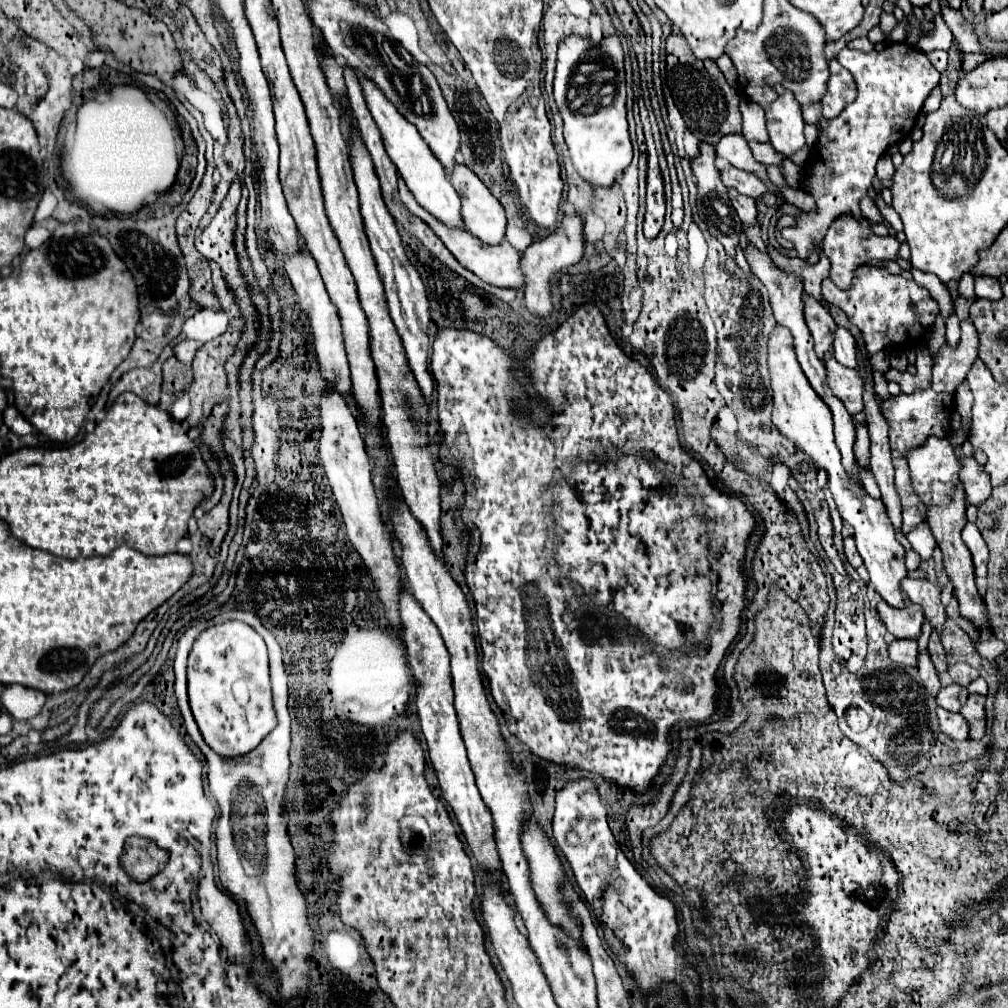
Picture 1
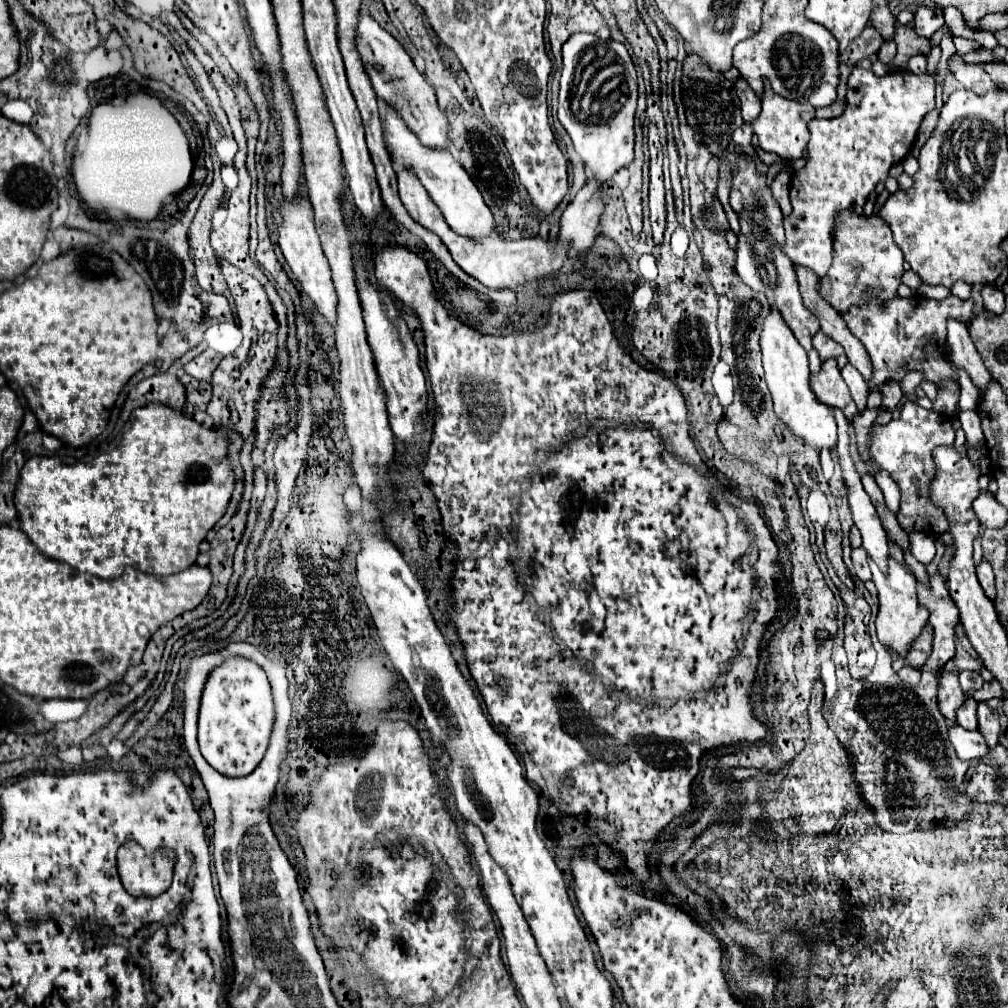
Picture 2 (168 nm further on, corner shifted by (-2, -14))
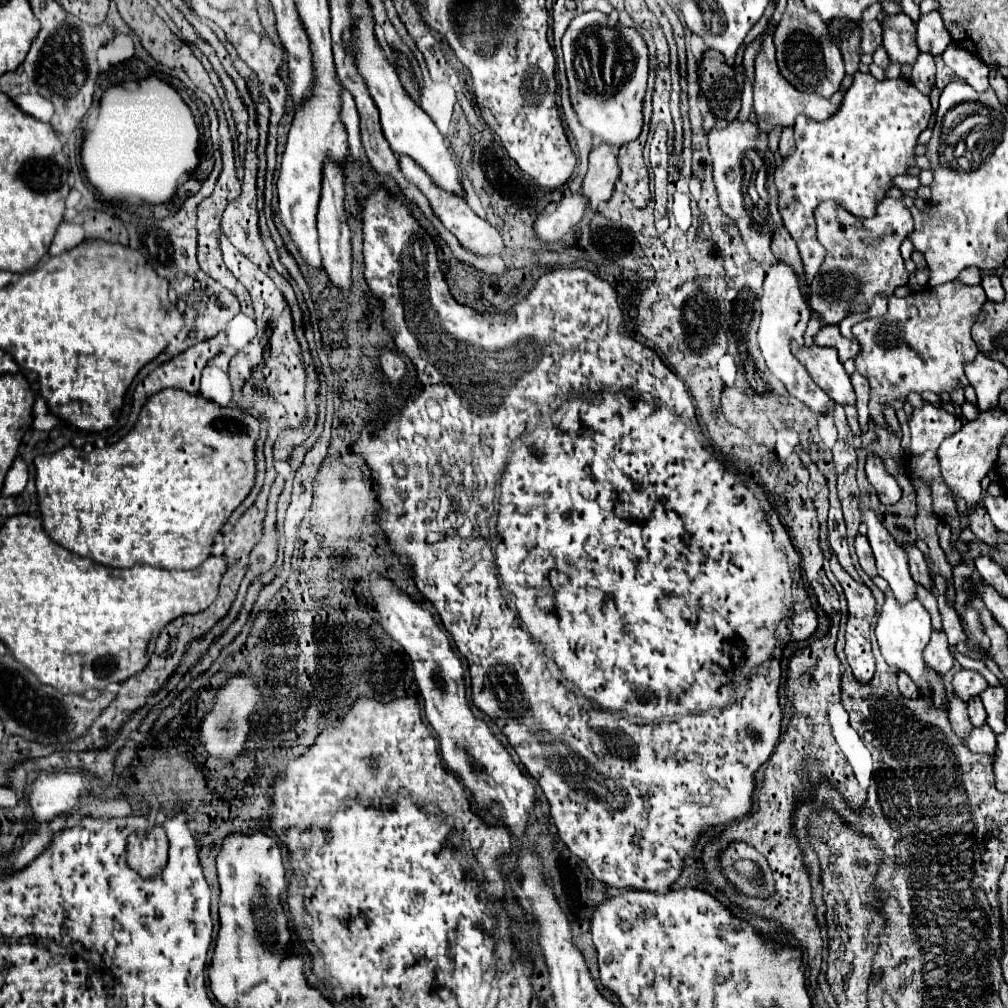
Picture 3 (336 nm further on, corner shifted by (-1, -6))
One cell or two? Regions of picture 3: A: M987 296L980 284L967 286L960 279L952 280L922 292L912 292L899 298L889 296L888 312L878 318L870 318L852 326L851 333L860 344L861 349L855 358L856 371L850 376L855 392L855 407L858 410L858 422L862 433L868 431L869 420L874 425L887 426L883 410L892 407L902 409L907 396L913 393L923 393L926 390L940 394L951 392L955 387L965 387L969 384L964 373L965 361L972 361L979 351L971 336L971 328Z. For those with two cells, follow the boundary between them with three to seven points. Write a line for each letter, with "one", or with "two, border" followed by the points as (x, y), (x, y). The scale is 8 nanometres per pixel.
A: two, border (856, 371), (867, 380), (869, 386), (868, 411), (871, 419)

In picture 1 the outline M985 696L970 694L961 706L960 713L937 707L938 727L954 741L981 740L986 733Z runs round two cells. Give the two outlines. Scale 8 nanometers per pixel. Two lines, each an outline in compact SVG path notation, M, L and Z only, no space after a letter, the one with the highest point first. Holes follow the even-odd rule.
M970 694L961 706L960 713L969 723L969 739L981 740L986 733L985 696Z
M937 707L936 716L938 727L949 739L954 741L967 740L969 738L970 727L966 718L961 713L949 712Z

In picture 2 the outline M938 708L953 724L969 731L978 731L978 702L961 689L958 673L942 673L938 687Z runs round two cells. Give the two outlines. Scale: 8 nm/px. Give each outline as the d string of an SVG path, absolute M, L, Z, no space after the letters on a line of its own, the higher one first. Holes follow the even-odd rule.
M944 671L938 687L938 708L942 716L956 725L956 712L965 703L966 697L958 673Z
M966 697L965 703L956 712L956 725L969 731L978 731L978 702Z

